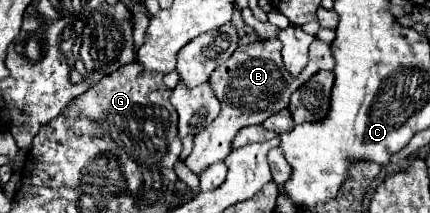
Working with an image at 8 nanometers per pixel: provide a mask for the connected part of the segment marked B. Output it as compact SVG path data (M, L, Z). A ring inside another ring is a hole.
M256 40L246 46L238 46L236 52L212 72L210 84L222 104L222 110L218 118L214 118L214 122L194 138L194 150L186 158L186 166L194 174L200 174L214 162L222 162L230 154L232 140L240 128L262 124L268 116L284 110L294 90L298 90L304 82L308 82L318 70L334 70L332 44L314 40L310 44L310 64L298 78L292 78L290 72L284 72L281 50L280 40Z

